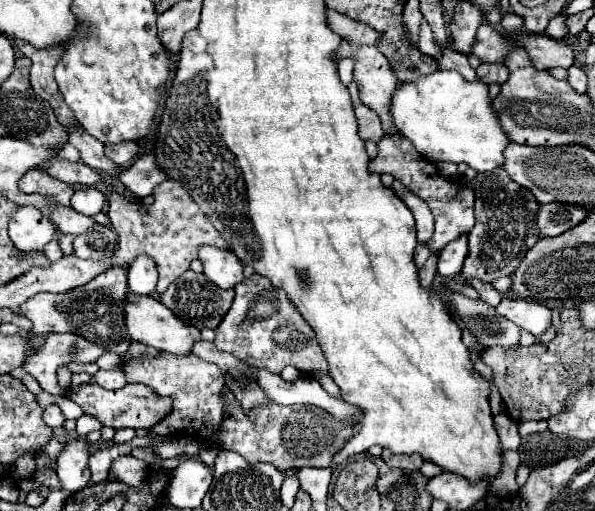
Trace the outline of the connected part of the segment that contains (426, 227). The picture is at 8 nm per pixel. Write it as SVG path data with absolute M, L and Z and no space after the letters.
M395 180L391 188L393 188L393 192L409 206L409 210L411 210L413 216L415 216L415 224L417 224L417 242L419 242L419 244L429 242L431 236L433 236L433 216L431 216L429 206L427 206L421 198L417 198L411 190L407 190L399 180Z

